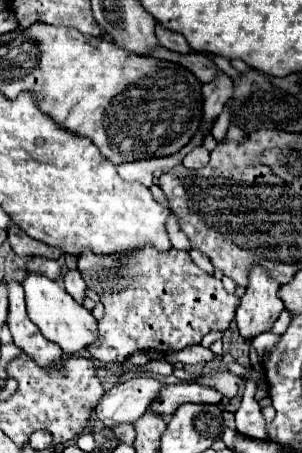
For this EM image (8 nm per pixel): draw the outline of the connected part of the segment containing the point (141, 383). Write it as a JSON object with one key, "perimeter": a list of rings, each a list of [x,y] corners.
{"perimeter":[[[146,373],[132,377],[104,393],[96,405],[96,415],[106,429],[112,429],[120,423],[132,425],[148,411],[160,389],[162,383]]]}

